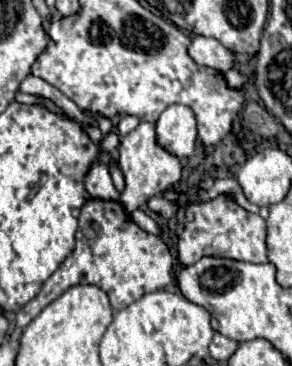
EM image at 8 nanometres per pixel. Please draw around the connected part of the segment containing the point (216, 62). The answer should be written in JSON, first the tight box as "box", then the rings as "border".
{"box":[188,36,234,74],"border":[[[192,36],[192,44],[188,47],[188,54],[196,64],[210,66],[222,74],[234,66],[234,52],[230,52],[226,46],[222,46],[214,38]]]}

